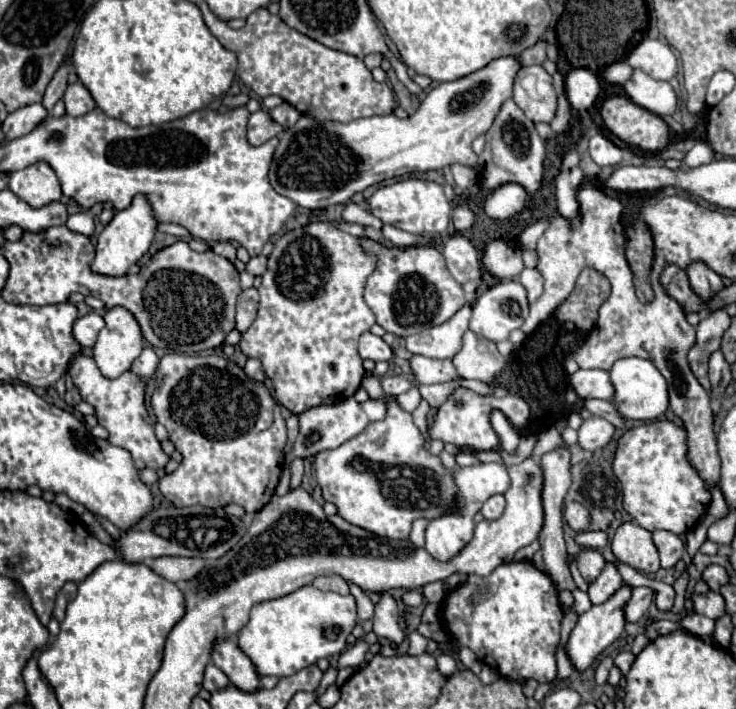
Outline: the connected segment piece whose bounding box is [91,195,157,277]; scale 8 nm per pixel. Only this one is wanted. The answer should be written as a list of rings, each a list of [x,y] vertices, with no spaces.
[[[137,195],[131,203],[129,209],[117,211],[115,217],[111,219],[111,223],[101,231],[99,239],[97,239],[97,247],[95,247],[95,259],[91,263],[91,271],[99,273],[99,275],[107,275],[107,277],[121,277],[127,273],[127,269],[131,265],[135,265],[149,249],[153,235],[155,235],[155,225],[157,221],[153,219],[151,207],[147,203],[145,197]]]

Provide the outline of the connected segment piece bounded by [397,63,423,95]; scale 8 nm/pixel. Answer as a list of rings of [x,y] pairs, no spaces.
[[[397,63],[397,77],[399,77],[399,81],[411,91],[411,93],[415,93],[415,95],[419,95],[423,89],[407,75],[407,67],[403,65],[403,63]]]

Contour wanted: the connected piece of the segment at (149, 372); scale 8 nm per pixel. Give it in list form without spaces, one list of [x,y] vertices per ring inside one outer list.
[[[145,347],[143,353],[133,361],[131,371],[133,371],[135,375],[139,375],[145,383],[149,383],[151,377],[155,375],[155,371],[157,371],[157,363],[159,363],[159,357],[155,355],[153,347]]]

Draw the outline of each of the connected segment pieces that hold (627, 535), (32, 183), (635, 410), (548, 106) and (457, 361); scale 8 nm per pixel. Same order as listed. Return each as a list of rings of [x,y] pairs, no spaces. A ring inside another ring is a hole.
[[[633,521],[617,527],[611,547],[613,555],[633,569],[643,569],[647,573],[655,573],[659,569],[659,551],[653,543],[653,533]]]
[[[37,161],[21,171],[13,171],[9,175],[9,189],[33,209],[61,199],[57,175],[45,161]]]
[[[639,357],[619,359],[613,363],[609,377],[615,387],[613,401],[615,401],[621,417],[639,419],[639,421],[653,421],[667,411],[667,407],[669,407],[667,383],[665,383],[663,375],[659,373],[659,369],[649,359],[639,359]]]
[[[541,65],[521,67],[515,77],[513,101],[531,121],[549,123],[557,109],[557,93],[551,75]]]
[[[471,329],[463,335],[463,345],[459,353],[451,359],[457,375],[463,379],[477,379],[491,383],[497,373],[503,371],[507,361],[499,355],[493,341],[473,333]]]

